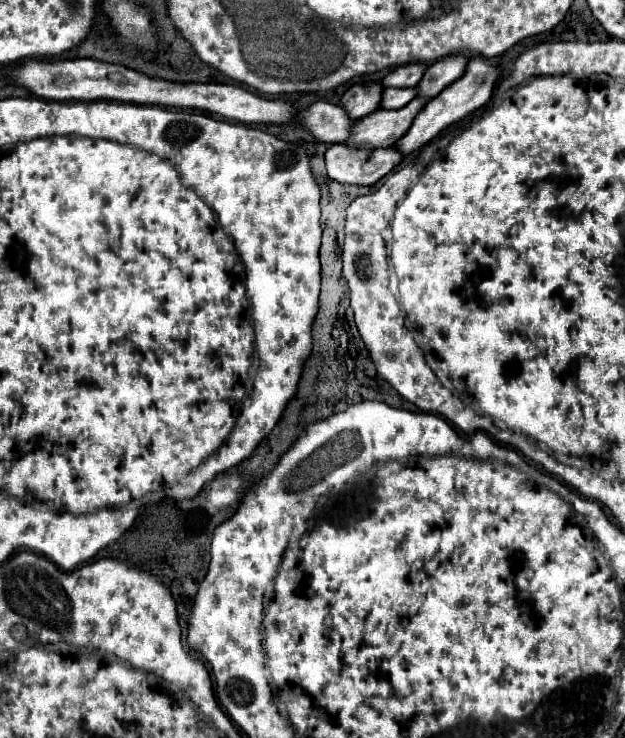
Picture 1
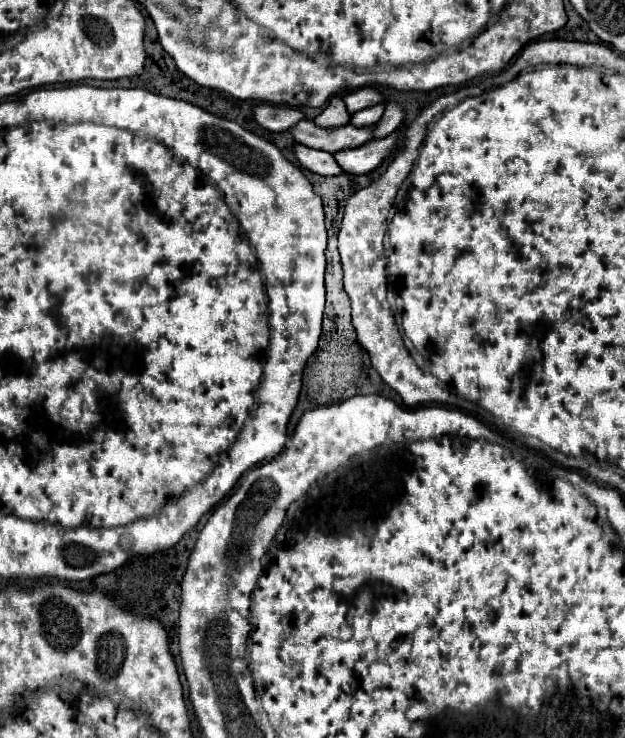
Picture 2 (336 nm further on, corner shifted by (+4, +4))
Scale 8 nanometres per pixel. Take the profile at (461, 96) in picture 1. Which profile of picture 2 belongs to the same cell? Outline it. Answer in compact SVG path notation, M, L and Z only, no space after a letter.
M394 132L388 134L386 138L370 140L360 148L338 152L334 158L346 174L368 174L376 170L388 156L392 156L396 146L398 146L398 134Z

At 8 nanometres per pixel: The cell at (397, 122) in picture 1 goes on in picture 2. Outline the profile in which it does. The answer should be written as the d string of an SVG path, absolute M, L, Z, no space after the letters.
M312 120L298 122L298 126L294 126L294 130L290 130L290 132L298 144L304 144L304 146L316 148L316 150L324 150L330 154L336 154L336 152L348 150L348 148L360 148L362 144L366 144L374 138L372 126L356 128L352 124L344 124L344 126L326 130L326 128L316 126Z

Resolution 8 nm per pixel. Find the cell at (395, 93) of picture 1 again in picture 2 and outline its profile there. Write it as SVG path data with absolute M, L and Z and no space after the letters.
M376 104L376 106L364 108L364 110L356 112L356 114L352 114L350 124L354 124L354 126L366 126L366 124L368 124L368 126L374 126L374 124L382 118L384 108L386 108L386 104Z

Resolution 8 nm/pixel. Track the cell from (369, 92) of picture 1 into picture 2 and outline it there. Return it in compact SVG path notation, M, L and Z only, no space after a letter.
M334 96L330 98L328 106L314 118L314 122L322 128L336 128L336 126L344 126L350 122L350 114L344 106L344 100L340 96Z

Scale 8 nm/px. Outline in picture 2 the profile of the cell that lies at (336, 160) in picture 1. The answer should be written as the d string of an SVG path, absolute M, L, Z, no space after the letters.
M296 144L294 146L294 152L296 152L296 158L298 162L308 168L310 172L314 174L320 174L320 176L338 176L342 174L344 170L338 166L338 162L334 160L332 154L328 152L322 152L322 150L312 150L312 148L306 148L302 144Z

